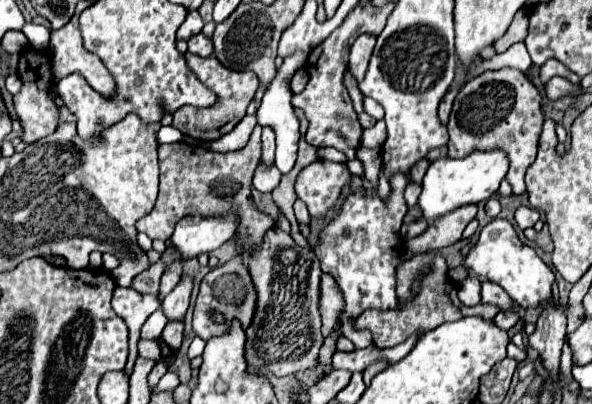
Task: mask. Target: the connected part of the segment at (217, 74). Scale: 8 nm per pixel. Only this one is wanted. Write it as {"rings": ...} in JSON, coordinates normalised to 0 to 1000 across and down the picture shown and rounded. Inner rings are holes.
{"rings":[[[323,129],[313,134],[316,163],[323,168],[323,178],[353,218],[363,228],[367,252],[353,267],[326,267],[326,262],[309,262],[302,272],[292,277],[292,312],[299,322],[306,322],[309,332],[333,342],[333,347],[367,347],[373,342],[373,332],[383,332],[397,317],[397,307],[414,287],[414,272],[421,262],[421,252],[431,238],[431,223],[438,213],[434,188],[427,178],[394,178],[387,168],[380,168],[373,153],[367,153],[363,139],[353,144],[340,144],[329,139]]]}

